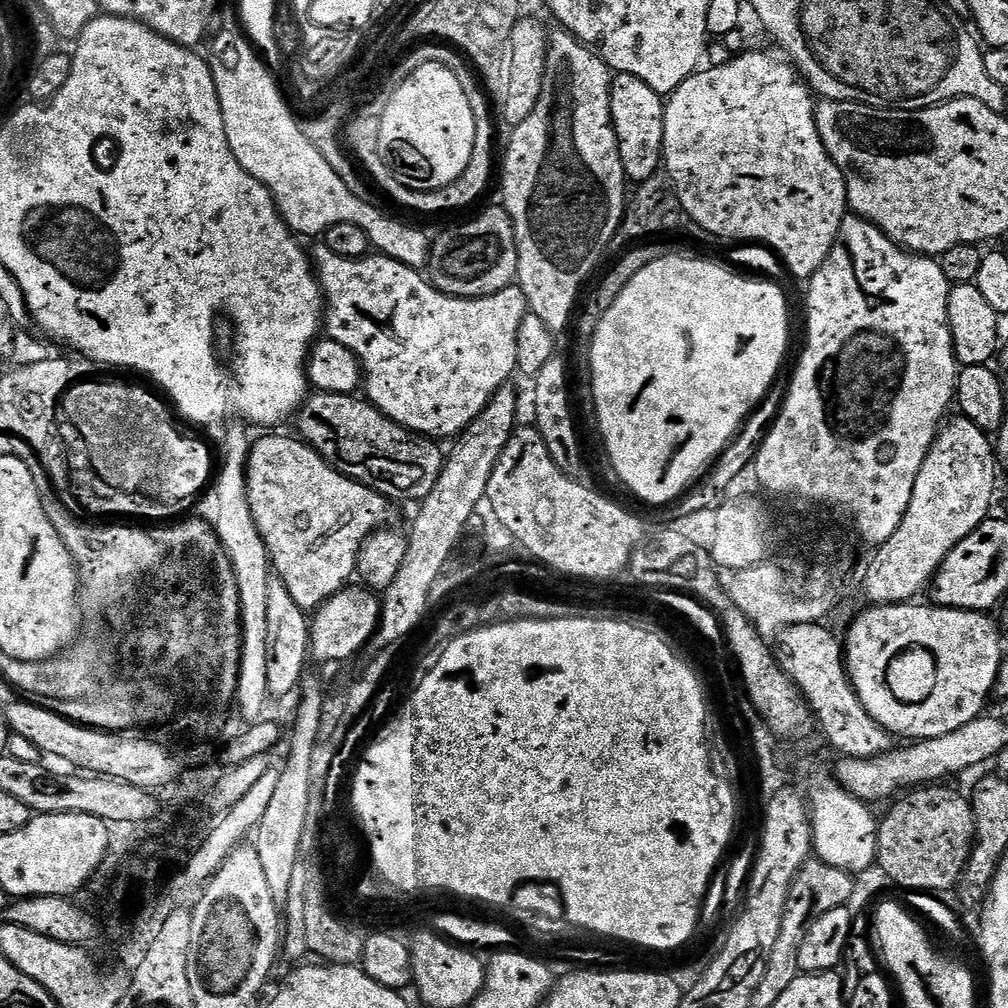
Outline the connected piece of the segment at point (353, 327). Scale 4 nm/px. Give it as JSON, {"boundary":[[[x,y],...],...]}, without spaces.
{"boundary":[[[317,243],[316,256],[314,252],[314,271],[320,282],[320,290],[324,293],[324,303],[326,305],[326,332],[331,339],[337,340],[342,346],[346,346],[346,350],[350,350],[358,359],[363,372],[362,388],[366,393],[366,399],[369,403],[377,408],[382,415],[388,416],[396,423],[400,423],[402,427],[408,428],[412,432],[421,434],[421,436],[429,438],[441,438],[440,436],[459,437],[460,433],[465,432],[470,426],[470,422],[474,422],[474,418],[478,418],[478,414],[482,414],[482,410],[490,402],[490,398],[495,392],[502,387],[503,384],[509,383],[517,371],[516,359],[518,358],[518,326],[522,326],[522,318],[529,315],[530,309],[528,299],[524,291],[518,286],[511,286],[498,290],[489,296],[482,296],[476,299],[464,299],[462,297],[448,296],[442,293],[435,285],[424,280],[419,271],[410,266],[406,266],[402,262],[392,260],[388,256],[379,254],[369,254],[367,256],[359,256],[357,260],[350,258],[342,258],[342,254],[334,254],[334,250],[330,250],[327,244]]]}

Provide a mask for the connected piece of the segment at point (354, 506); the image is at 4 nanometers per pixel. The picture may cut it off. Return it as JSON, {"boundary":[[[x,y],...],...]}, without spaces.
{"boundary":[[[264,436],[260,441],[258,439],[251,445],[251,452],[248,458],[248,500],[250,510],[253,512],[254,522],[260,531],[261,537],[264,539],[268,548],[268,558],[271,567],[274,569],[275,575],[279,576],[285,583],[286,589],[290,592],[290,597],[294,598],[294,602],[305,610],[316,610],[321,604],[327,602],[341,588],[345,587],[353,579],[356,572],[356,560],[359,558],[361,544],[377,529],[383,529],[389,522],[388,506],[390,500],[384,496],[380,496],[376,492],[372,492],[366,485],[360,484],[356,480],[352,480],[348,476],[344,476],[338,470],[334,469],[304,440],[292,436]]]}

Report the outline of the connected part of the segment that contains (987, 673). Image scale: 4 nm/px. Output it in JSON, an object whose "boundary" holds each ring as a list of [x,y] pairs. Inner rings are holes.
{"boundary":[[[905,602],[903,604],[882,604],[879,606],[865,607],[865,612],[848,628],[848,644],[846,640],[846,667],[848,677],[852,679],[854,690],[862,702],[862,706],[893,737],[905,736],[905,741],[915,742],[929,740],[930,738],[942,738],[970,722],[975,716],[985,711],[984,703],[988,695],[994,692],[1000,678],[1000,664],[1006,658],[1004,644],[1000,641],[1000,628],[991,620],[988,612],[975,612],[974,610],[962,610],[961,608],[941,608],[931,602]]]}

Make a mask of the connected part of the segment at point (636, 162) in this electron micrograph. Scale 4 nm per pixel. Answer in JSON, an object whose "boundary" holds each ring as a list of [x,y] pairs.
{"boundary":[[[616,74],[610,90],[610,114],[616,131],[618,150],[622,158],[625,177],[629,181],[649,180],[662,168],[664,154],[664,106],[665,97],[659,96],[642,78],[630,74]]]}

